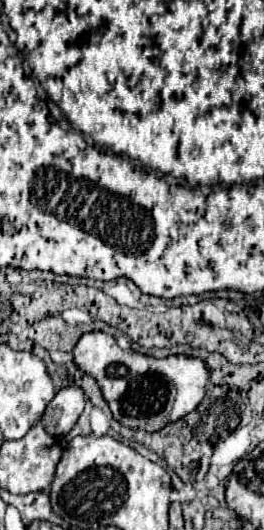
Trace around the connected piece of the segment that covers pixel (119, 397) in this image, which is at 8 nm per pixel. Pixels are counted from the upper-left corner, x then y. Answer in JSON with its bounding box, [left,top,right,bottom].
[74,331,210,433]

